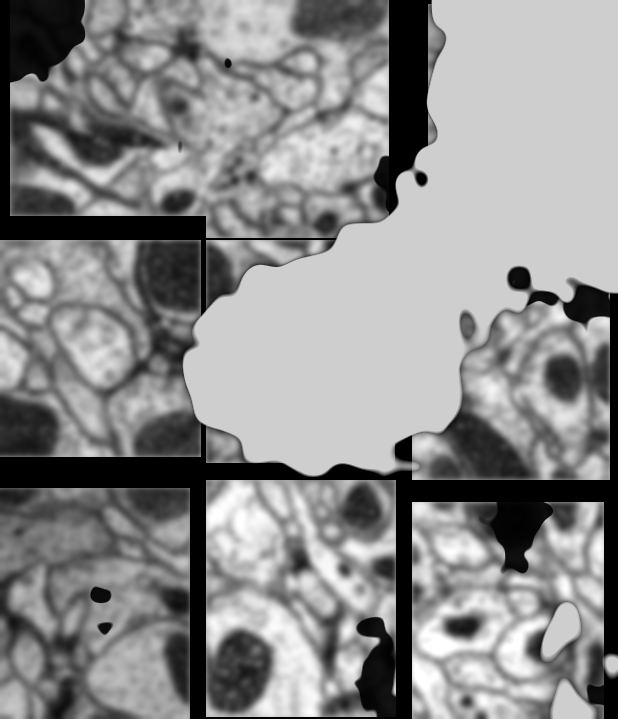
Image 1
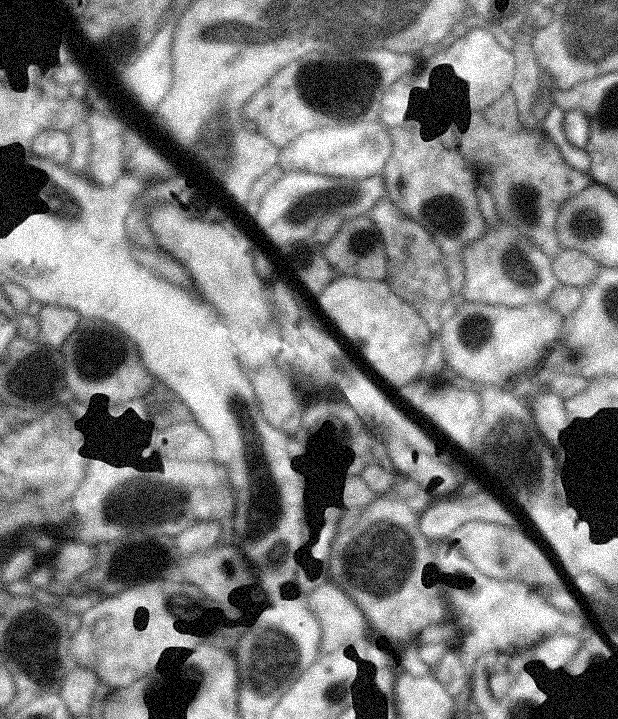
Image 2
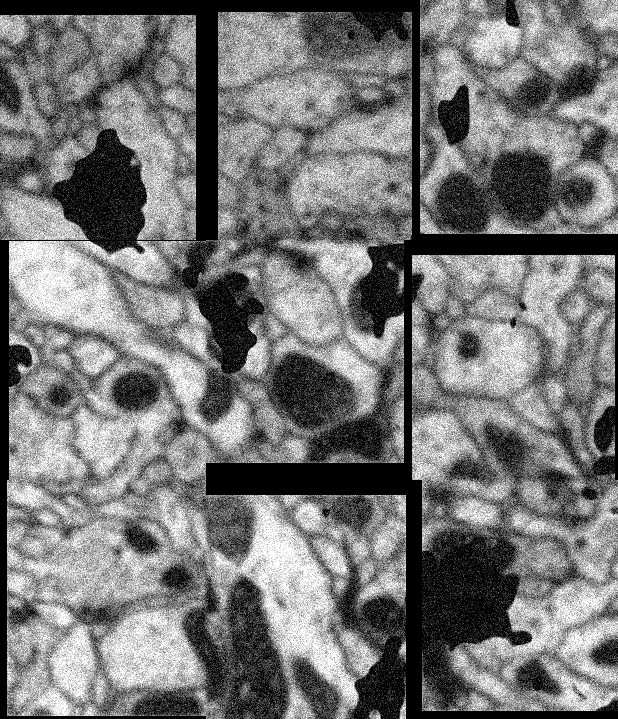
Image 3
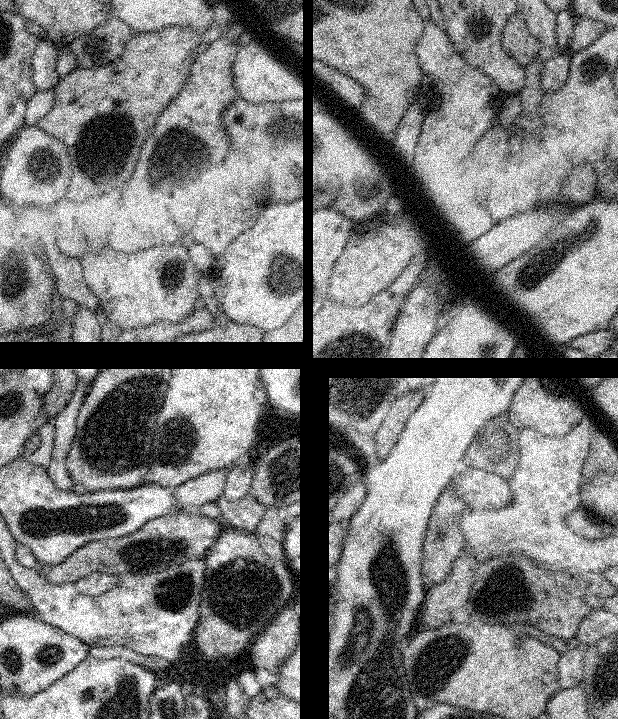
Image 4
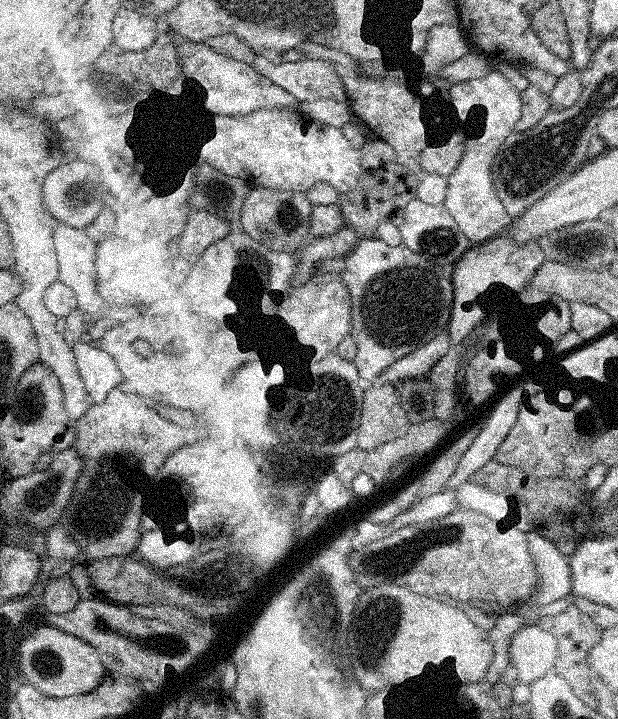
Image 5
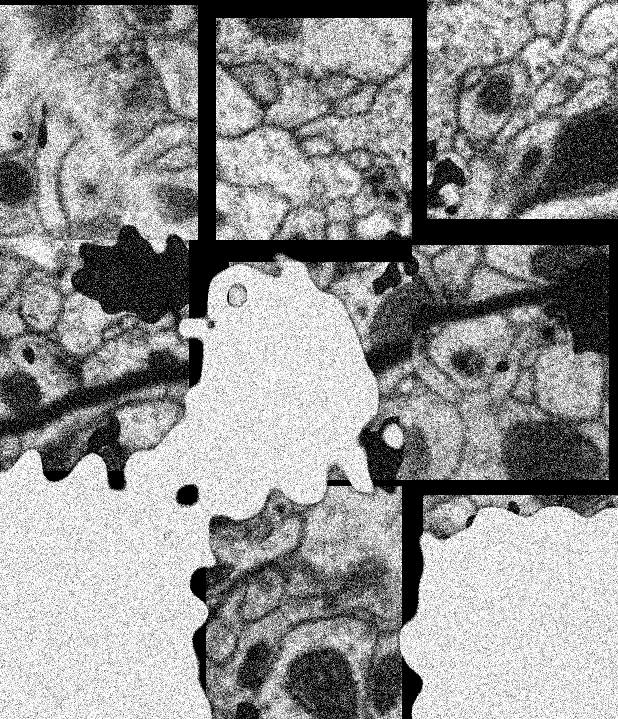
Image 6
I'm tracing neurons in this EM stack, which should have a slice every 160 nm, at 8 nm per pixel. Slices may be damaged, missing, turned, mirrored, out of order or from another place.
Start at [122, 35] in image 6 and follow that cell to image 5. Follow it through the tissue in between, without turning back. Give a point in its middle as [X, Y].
[101, 9]

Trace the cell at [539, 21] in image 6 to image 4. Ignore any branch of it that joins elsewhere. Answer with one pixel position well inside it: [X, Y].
[524, 48]

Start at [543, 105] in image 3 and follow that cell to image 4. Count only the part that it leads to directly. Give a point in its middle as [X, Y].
[100, 46]

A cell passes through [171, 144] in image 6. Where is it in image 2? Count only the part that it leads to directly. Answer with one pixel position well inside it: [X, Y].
[291, 209]

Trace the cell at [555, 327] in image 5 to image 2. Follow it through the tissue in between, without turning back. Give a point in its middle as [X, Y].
[55, 325]

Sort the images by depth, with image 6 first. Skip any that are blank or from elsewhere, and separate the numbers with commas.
6, 1, 5, 3, 4, 2

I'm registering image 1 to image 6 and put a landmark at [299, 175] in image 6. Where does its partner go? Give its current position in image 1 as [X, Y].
[324, 156]

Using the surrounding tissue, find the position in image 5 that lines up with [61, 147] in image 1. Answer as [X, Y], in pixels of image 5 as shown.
[547, 176]

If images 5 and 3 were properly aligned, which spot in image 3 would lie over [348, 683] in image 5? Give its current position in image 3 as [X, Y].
[225, 713]

